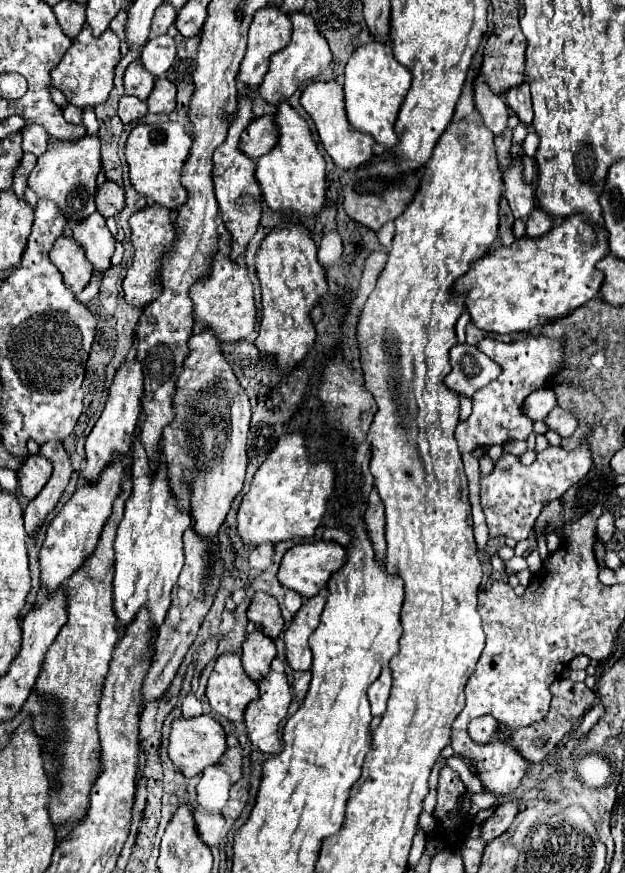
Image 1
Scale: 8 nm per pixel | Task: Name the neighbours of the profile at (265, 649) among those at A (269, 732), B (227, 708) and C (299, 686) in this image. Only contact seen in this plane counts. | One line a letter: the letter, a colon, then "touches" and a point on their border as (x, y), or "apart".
A: touches (262, 676)
B: touches (245, 671)
C: apart

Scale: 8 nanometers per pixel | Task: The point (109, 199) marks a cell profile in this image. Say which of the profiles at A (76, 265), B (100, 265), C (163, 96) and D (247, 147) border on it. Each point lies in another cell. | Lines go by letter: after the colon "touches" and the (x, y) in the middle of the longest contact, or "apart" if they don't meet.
A: apart
B: touches (100, 214)
C: apart
D: apart

